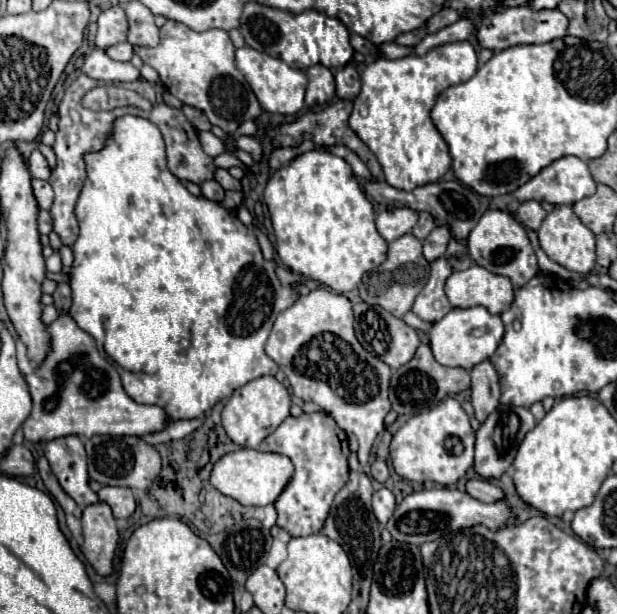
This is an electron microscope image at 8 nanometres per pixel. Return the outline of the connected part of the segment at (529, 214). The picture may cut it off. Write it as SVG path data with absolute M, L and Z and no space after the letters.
M530 200L530 202L520 204L518 212L514 212L512 216L514 216L520 224L524 224L524 226L528 226L528 228L532 228L532 230L538 230L540 224L542 224L542 220L546 218L546 210L542 208L540 202Z

